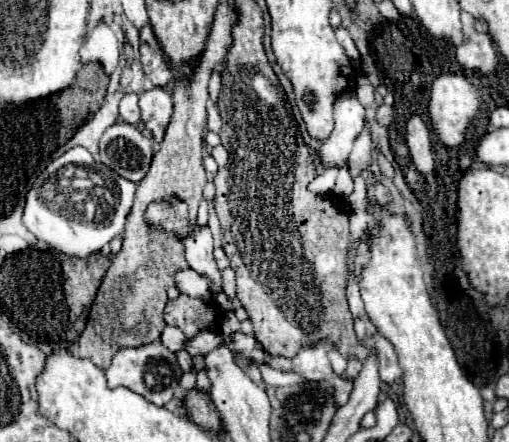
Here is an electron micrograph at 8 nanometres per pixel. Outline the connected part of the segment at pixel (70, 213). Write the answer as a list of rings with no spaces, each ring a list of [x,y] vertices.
[[[77,146],[49,162],[39,174],[39,186],[35,184],[25,198],[23,224],[37,240],[47,242],[51,248],[69,256],[87,258],[123,232],[133,196],[133,182],[121,178],[105,164],[95,162],[85,148]]]

